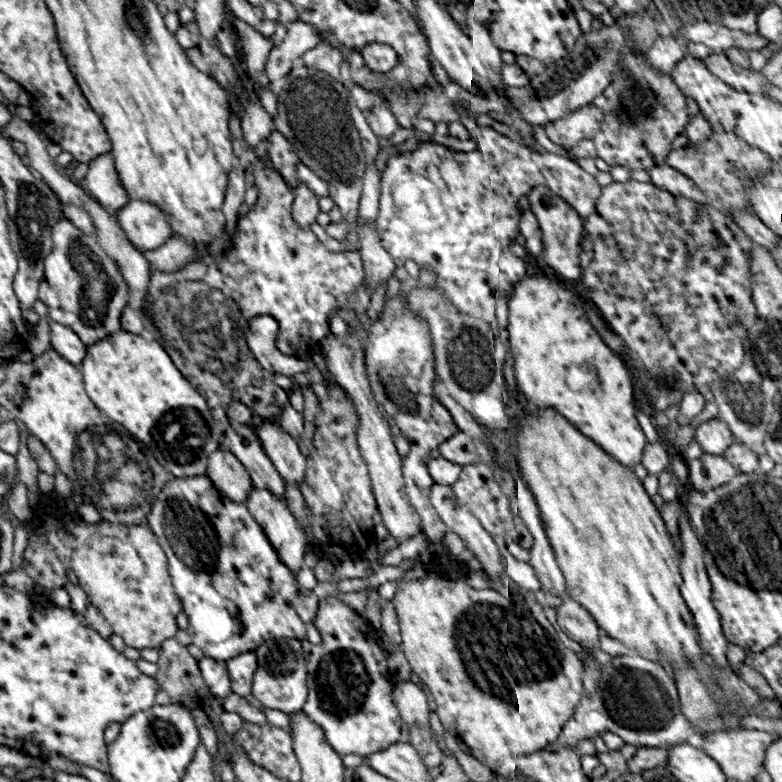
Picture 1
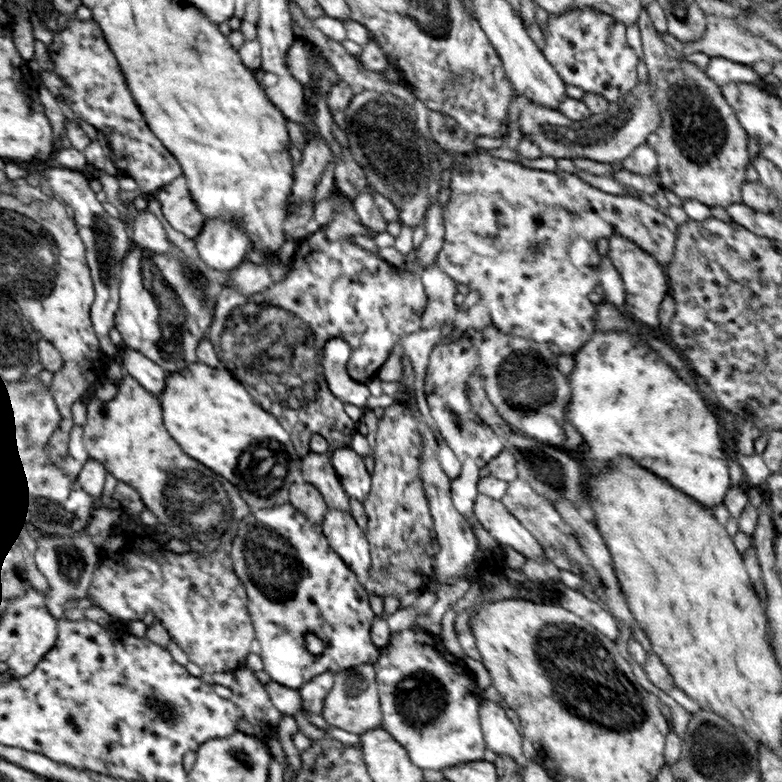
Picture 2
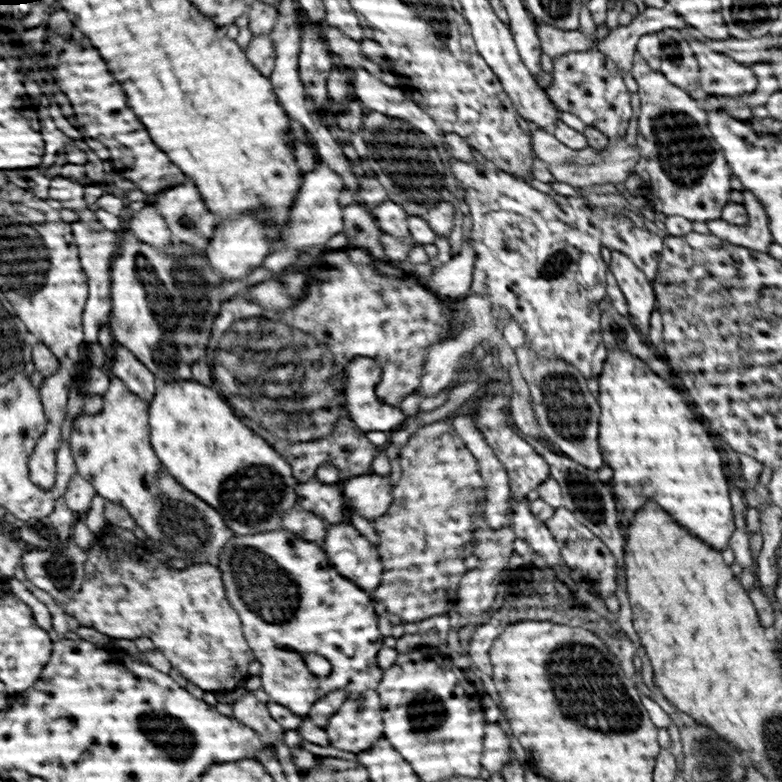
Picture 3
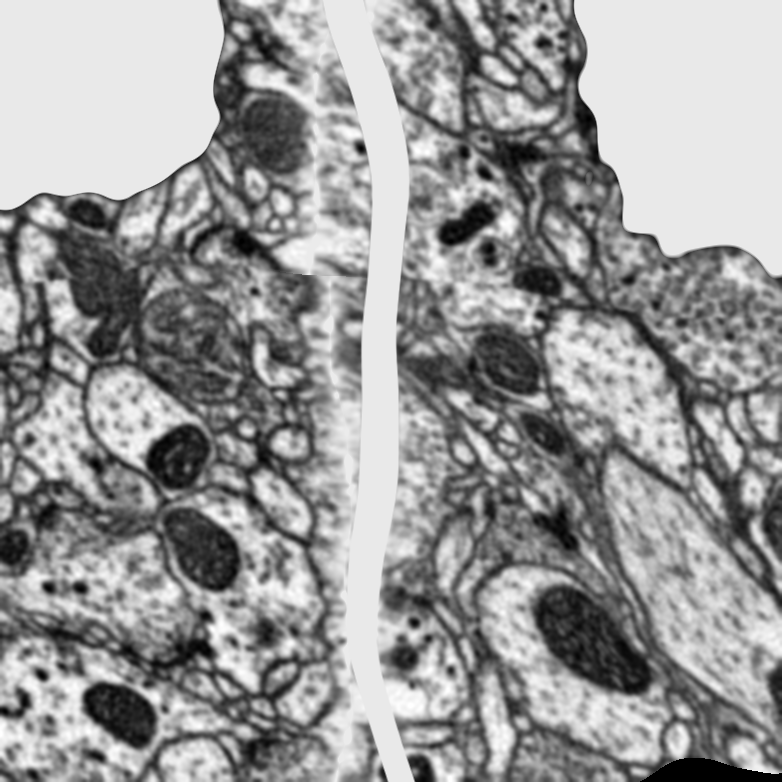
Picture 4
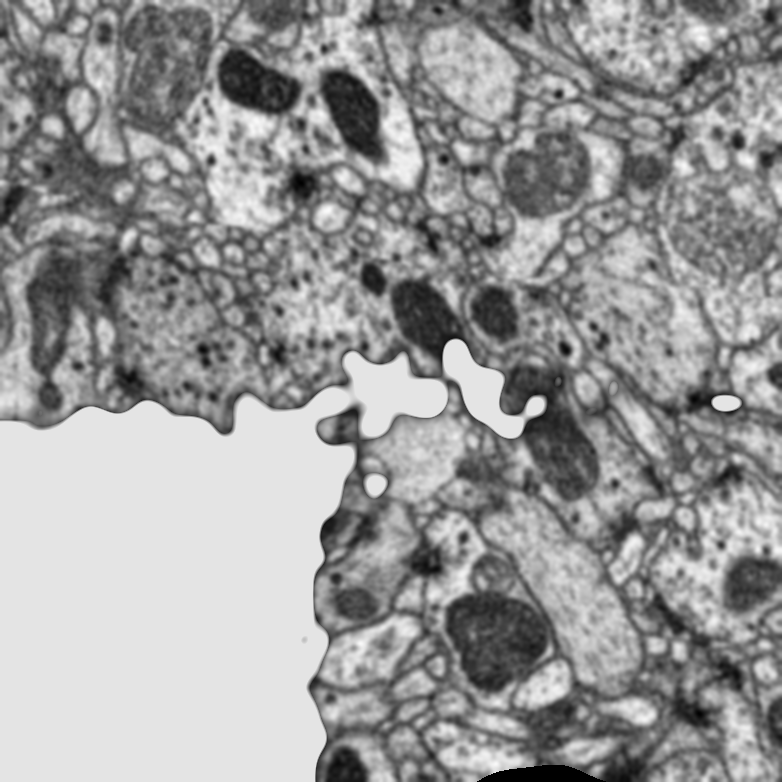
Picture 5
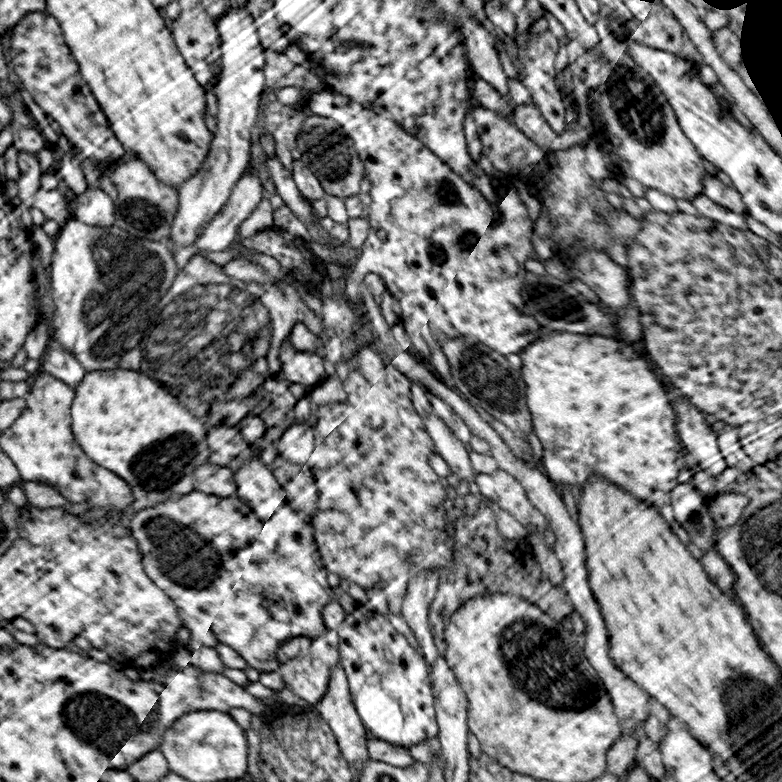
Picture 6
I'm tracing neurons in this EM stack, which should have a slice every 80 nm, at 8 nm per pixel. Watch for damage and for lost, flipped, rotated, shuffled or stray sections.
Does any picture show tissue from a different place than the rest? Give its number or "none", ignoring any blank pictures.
5

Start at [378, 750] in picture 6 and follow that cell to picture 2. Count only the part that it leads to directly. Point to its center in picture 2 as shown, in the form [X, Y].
[479, 778]

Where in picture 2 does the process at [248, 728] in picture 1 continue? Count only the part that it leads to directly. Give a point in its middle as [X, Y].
[330, 767]

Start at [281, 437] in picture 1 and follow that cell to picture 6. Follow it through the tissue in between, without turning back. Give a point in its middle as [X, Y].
[298, 444]

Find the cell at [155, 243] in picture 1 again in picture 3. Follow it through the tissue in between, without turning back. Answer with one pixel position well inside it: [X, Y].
[238, 244]

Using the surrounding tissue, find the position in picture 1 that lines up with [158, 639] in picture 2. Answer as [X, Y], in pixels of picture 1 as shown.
[79, 612]

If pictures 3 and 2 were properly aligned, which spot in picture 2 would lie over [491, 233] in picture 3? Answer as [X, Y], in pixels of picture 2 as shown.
[461, 217]

